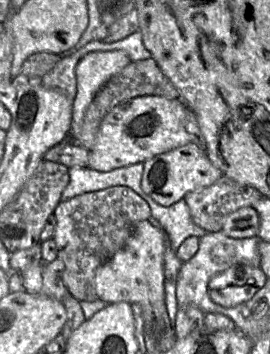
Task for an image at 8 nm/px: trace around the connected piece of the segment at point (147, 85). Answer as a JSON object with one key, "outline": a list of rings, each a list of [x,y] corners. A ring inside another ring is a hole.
{"outline":[[[150,57],[145,60],[130,61],[119,73],[112,76],[99,90],[86,110],[82,130],[73,141],[76,145],[92,150],[99,127],[107,113],[125,100],[139,96],[162,96],[179,99],[179,92],[161,71],[156,61]]]}

